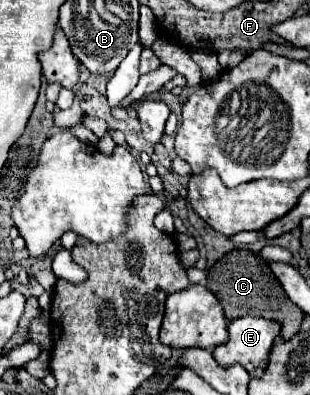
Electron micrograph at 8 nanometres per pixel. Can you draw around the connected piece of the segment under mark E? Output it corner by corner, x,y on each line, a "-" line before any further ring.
239,317
239,319
233,319
229,323
229,341
225,345
217,345
213,355
217,361
223,363
223,367
229,367
229,365
243,365
251,377
261,377
267,363
269,363
269,353
271,353
271,347
273,347
273,341
275,337
279,335
281,331
281,323
277,321
271,321
271,319
263,319
263,317

